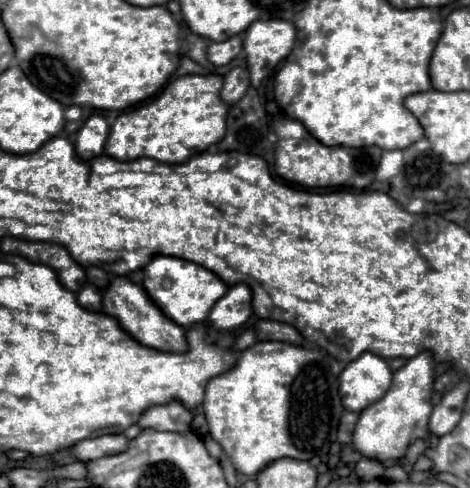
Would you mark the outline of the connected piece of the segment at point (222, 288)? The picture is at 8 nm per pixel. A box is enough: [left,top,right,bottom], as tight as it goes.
[142,255,228,327]

